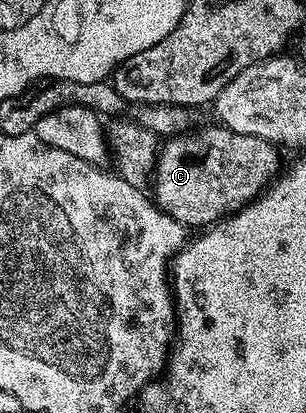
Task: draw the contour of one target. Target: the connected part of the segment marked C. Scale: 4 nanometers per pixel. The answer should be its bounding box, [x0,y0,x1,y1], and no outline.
[152,124,279,228]

